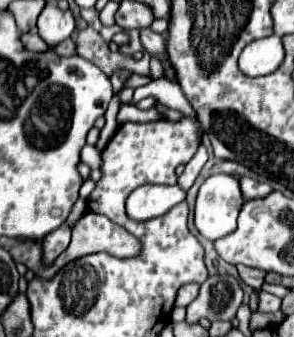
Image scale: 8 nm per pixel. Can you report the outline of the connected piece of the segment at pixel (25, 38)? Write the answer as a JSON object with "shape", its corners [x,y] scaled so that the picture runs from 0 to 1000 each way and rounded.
{"shape":[[[82,98],[82,104],[75,104],[75,128],[82,128],[82,139],[102,145],[102,151],[156,151],[156,145],[163,145],[156,128],[150,128],[129,104],[102,104],[102,98]]]}

